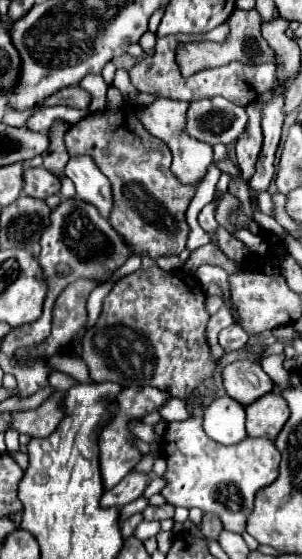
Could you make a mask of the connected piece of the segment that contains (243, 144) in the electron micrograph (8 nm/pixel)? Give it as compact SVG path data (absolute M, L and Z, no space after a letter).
M255 103L247 105L247 113L249 113L249 127L237 141L237 163L243 181L249 181L251 173L255 173L255 161L259 159L259 149L263 145L261 113L257 111Z

